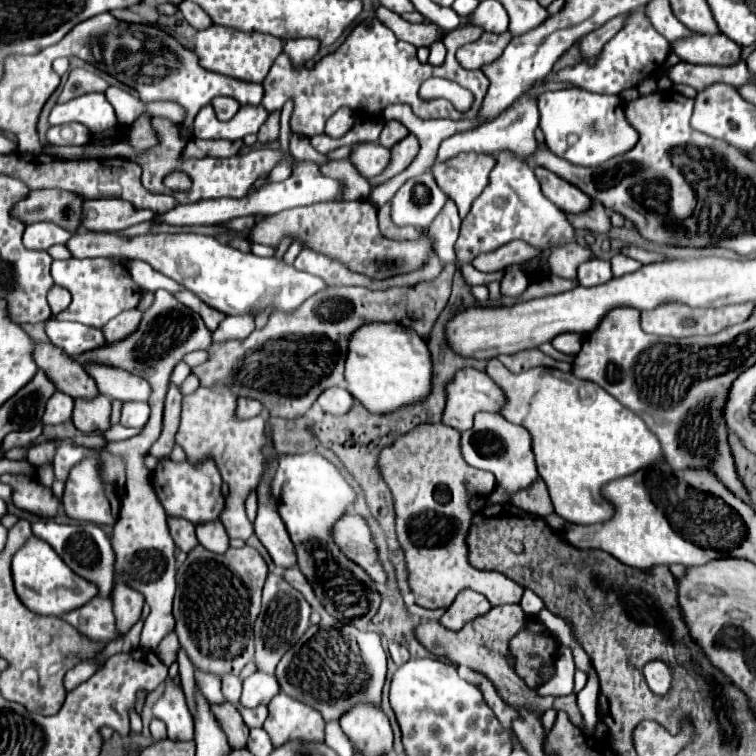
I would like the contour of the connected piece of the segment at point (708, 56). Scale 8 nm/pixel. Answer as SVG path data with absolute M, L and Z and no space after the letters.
M694 34L692 38L684 38L684 42L674 42L672 50L680 56L680 60L702 66L734 66L742 60L742 46L724 34Z

